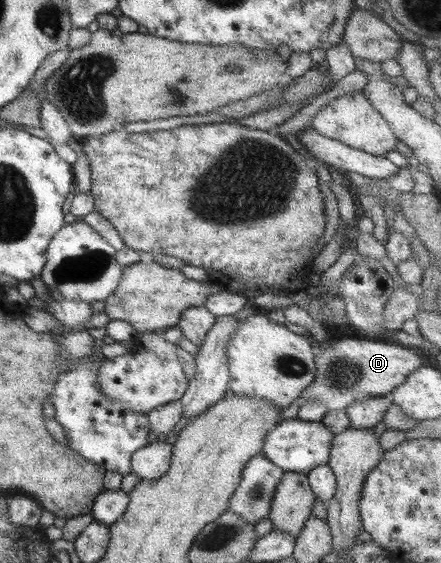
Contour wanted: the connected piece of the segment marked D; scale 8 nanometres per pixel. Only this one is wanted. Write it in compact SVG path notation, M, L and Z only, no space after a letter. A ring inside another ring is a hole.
M342 338L331 340L327 346L316 349L314 362L317 367L315 380L305 388L301 398L293 401L283 409L284 419L297 418L298 409L304 402L321 401L328 411L345 411L351 403L363 397L390 396L393 389L405 383L408 374L413 373L425 363L425 357L411 347L393 341L377 341L377 339Z

